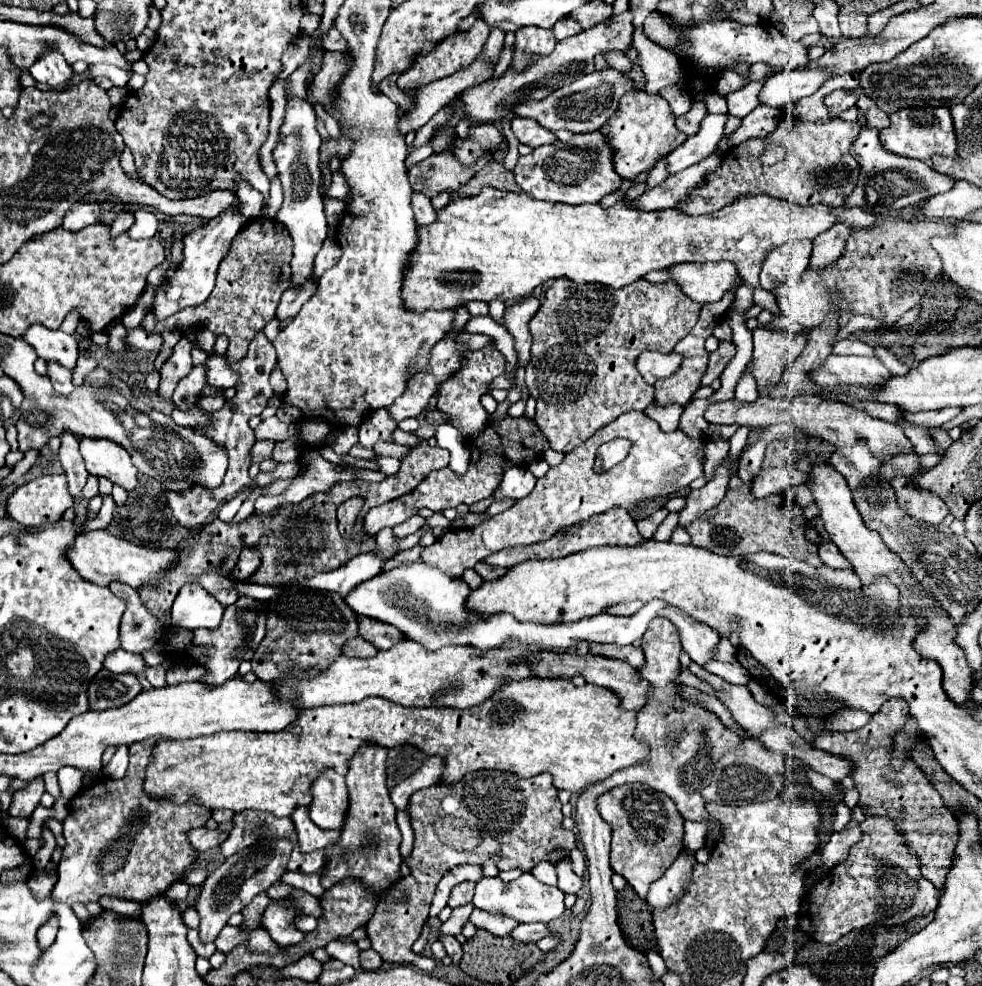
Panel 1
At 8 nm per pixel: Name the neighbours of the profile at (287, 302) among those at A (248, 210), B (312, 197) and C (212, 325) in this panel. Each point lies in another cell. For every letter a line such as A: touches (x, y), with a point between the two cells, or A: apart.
A: apart
B: touches (303, 285)
C: touches (279, 299)

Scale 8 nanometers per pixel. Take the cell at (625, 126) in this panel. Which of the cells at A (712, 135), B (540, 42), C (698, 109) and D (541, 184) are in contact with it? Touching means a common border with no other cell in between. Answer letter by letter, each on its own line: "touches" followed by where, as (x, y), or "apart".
A: touches (676, 146)
B: apart
C: touches (678, 128)
D: touches (611, 152)

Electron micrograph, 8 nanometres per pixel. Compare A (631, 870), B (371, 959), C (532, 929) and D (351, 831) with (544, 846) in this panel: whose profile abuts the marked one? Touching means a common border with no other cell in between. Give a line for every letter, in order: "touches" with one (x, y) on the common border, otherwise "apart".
A: apart
B: touches (378, 953)
C: apart
D: touches (413, 833)

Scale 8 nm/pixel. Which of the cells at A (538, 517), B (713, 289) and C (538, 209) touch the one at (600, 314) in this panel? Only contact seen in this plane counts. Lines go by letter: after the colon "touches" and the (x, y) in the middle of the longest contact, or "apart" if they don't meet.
A: touches (603, 425)
B: touches (685, 293)
C: touches (598, 283)

